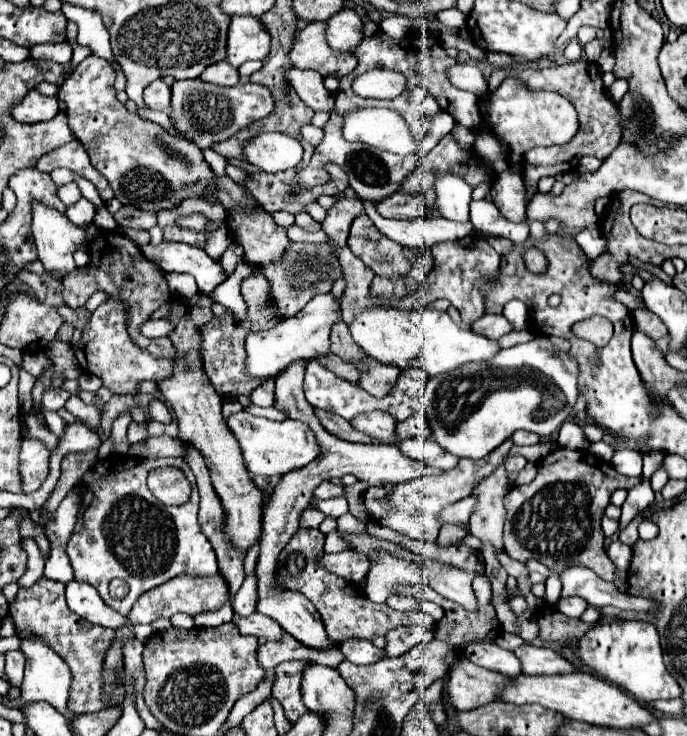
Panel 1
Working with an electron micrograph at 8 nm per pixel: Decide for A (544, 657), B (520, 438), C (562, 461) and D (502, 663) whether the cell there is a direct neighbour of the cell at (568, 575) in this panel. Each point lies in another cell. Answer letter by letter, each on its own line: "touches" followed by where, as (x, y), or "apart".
A: apart
B: apart
C: touches (588, 568)
D: apart

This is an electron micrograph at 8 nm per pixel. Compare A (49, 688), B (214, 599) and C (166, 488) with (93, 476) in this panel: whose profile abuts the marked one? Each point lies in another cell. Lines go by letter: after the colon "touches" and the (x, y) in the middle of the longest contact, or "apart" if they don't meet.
A: apart
B: touches (166, 581)
C: touches (154, 494)

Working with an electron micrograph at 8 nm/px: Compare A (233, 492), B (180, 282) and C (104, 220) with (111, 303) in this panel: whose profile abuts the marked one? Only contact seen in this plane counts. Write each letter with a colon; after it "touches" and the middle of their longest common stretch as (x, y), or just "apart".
A: touches (169, 376)
B: apart
C: apart

